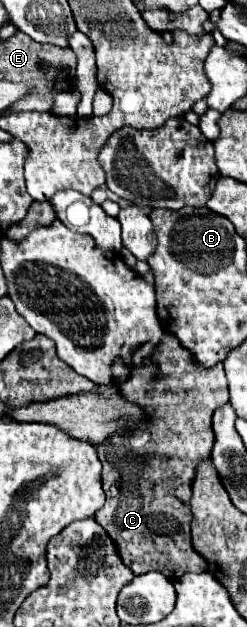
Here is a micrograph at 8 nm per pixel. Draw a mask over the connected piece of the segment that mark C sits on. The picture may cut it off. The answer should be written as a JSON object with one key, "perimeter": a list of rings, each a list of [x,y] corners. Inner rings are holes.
{"perimeter":[[[165,334],[151,360],[147,360],[143,368],[135,368],[119,390],[123,398],[147,410],[145,414],[149,414],[153,422],[95,446],[105,470],[101,478],[105,484],[113,484],[103,486],[107,502],[97,510],[95,520],[109,538],[117,542],[117,552],[133,574],[157,570],[177,582],[187,572],[205,572],[205,558],[191,546],[189,498],[195,466],[207,460],[213,448],[211,416],[229,400],[223,364],[199,368],[189,350],[185,350],[173,334]],[[145,430],[151,434],[151,440],[145,452],[135,456],[125,440]]]}

